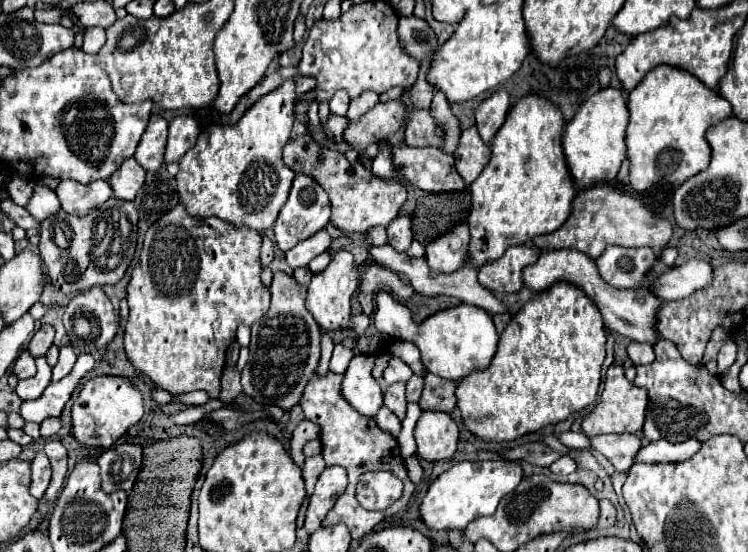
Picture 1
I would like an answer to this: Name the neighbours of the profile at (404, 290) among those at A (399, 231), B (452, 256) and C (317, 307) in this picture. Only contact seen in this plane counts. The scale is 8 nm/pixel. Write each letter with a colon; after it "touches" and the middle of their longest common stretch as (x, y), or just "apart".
A: apart
B: apart
C: touches (359, 281)

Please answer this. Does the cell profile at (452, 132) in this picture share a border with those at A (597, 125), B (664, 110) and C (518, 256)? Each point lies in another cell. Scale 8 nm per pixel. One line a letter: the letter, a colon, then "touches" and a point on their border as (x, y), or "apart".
A: apart
B: apart
C: apart

